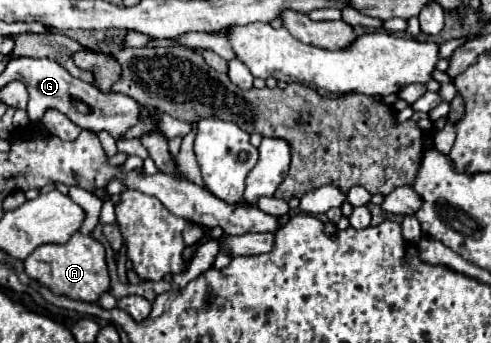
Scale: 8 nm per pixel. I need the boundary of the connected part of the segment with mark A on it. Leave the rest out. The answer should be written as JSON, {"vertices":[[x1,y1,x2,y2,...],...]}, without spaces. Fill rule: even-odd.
{"vertices":[[75,233,65,245,41,245,25,259,25,273,31,279,41,281,55,295,67,295,69,299,95,303,109,291,109,269,105,261,105,247,91,235]]}

